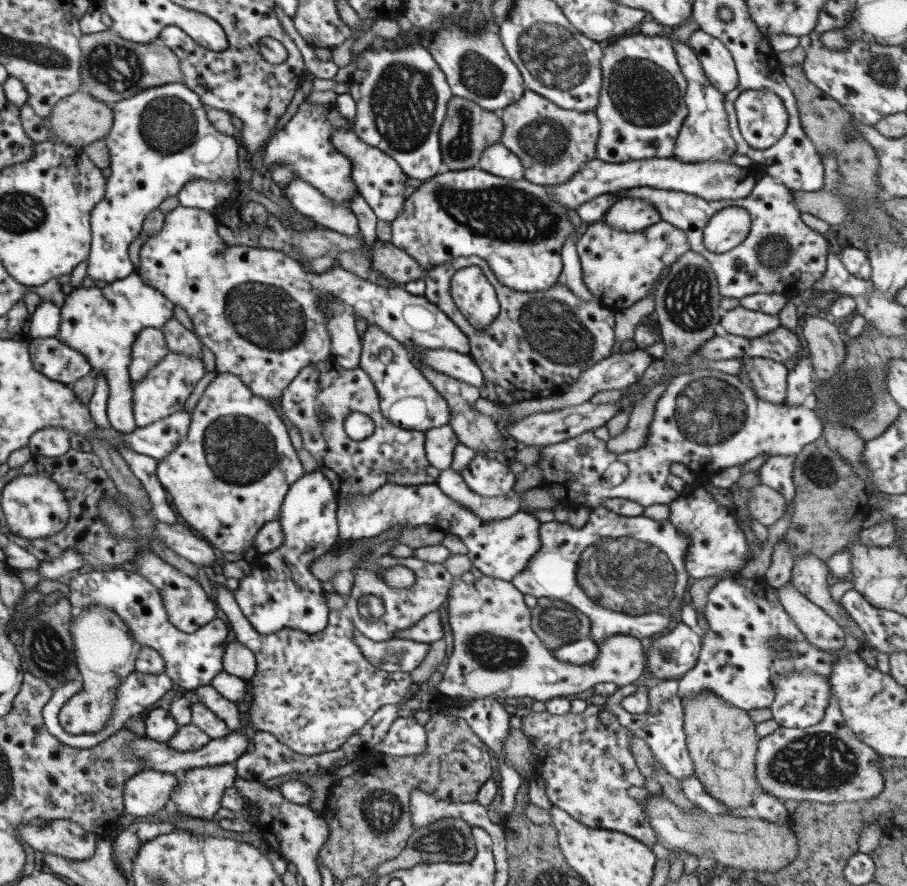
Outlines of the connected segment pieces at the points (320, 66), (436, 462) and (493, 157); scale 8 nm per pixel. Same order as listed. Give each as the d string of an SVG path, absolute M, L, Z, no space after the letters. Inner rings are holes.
M275 2L275 16L283 28L283 32L295 42L295 46L299 48L301 56L303 56L303 62L305 62L305 68L315 76L315 78L325 78L325 80L333 80L335 74L341 70L337 68L331 60L329 62L317 62L315 54L313 54L313 46L309 42L305 42L301 36L297 36L297 28L293 24L293 20L289 16L285 16L285 10Z
M439 426L439 428L429 428L425 430L425 458L427 462L437 468L445 470L451 468L451 456L453 456L453 446L457 444L457 436L451 430L451 426Z
M499 142L483 148L481 158L475 164L475 170L481 170L481 172L487 172L489 176L497 176L505 180L521 180L521 174L523 174L519 158L513 156Z

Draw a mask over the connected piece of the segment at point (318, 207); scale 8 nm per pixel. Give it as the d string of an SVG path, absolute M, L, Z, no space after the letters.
M293 180L283 190L285 198L307 222L321 224L327 230L333 230L343 236L357 236L359 226L355 214L341 202L331 202L321 190L313 188L303 180Z

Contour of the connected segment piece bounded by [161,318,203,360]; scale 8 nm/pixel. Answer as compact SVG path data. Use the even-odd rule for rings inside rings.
M171 318L163 328L161 328L163 336L165 336L165 346L171 350L171 354L179 354L179 356L187 356L187 358L197 358L201 360L201 342L199 338L189 332L187 328L183 328L175 318Z

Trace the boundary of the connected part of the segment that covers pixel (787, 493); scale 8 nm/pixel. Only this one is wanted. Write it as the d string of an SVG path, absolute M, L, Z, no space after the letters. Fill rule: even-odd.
M775 454L767 458L767 462L757 472L759 472L761 484L767 484L769 488L777 490L787 502L791 502L795 498L793 468L795 468L795 456Z

